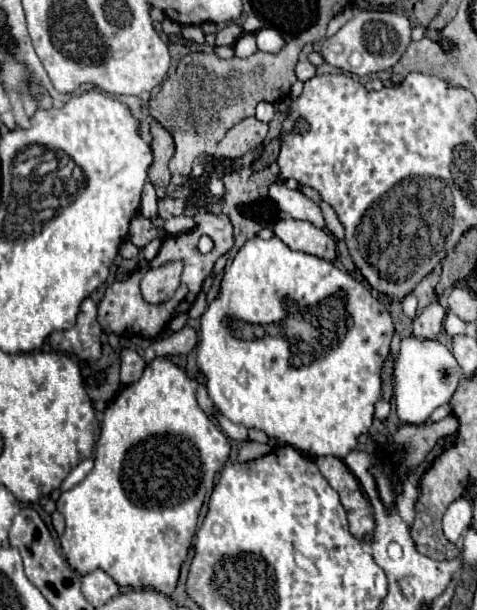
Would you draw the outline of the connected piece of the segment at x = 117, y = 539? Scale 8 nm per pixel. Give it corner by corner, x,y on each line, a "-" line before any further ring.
156,358
146,366
142,378
126,386
104,410
94,470
78,486
62,492
56,502
58,512
66,520
66,530
60,536
62,552
80,574
100,568
124,588
154,588
160,594
174,592
182,560
196,532
204,496
212,490
214,476
230,454
228,436
198,406
196,388
198,384
182,368
166,358

